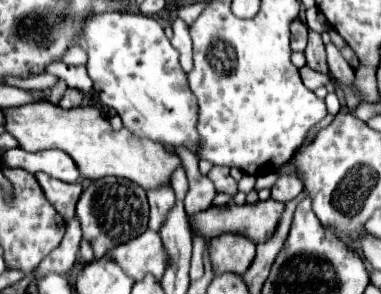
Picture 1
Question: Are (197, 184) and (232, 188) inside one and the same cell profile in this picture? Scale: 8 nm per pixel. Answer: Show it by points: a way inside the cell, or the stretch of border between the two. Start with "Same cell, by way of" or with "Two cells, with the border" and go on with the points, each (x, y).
Two cells, with the border (207, 176), (214, 183), (217, 193)

